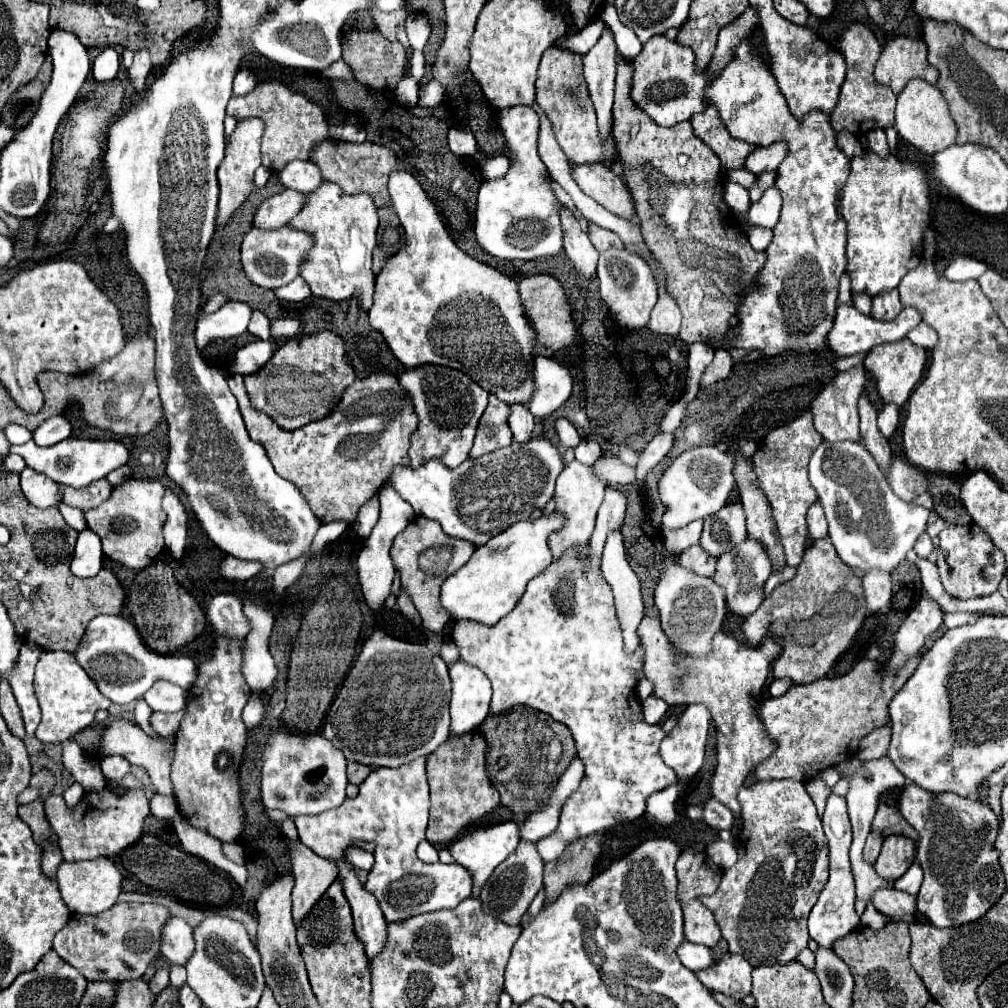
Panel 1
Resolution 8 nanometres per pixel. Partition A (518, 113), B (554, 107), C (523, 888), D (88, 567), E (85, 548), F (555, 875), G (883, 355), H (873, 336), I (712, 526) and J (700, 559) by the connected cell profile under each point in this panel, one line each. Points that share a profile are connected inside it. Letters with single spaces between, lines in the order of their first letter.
A
B
C
D E
F
G
H
I
J

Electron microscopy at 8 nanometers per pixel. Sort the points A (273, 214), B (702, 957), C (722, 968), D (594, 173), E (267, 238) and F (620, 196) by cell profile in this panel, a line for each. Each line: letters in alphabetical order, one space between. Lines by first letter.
A
B
C
D F
E

